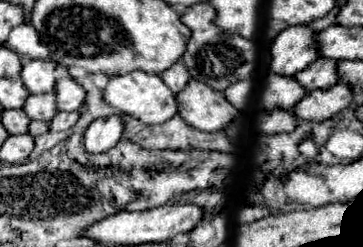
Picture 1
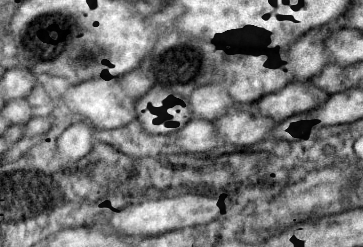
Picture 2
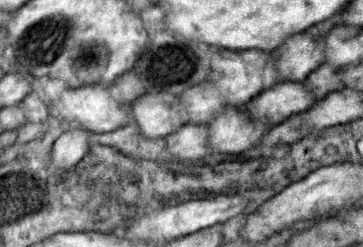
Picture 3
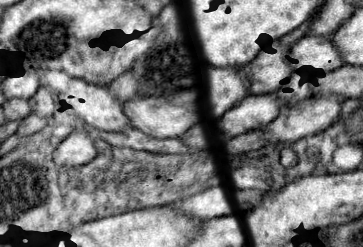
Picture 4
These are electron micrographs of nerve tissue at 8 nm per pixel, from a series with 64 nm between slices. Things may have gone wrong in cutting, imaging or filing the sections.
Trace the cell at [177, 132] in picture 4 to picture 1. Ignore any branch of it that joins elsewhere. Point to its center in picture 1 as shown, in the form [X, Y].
[205, 108]

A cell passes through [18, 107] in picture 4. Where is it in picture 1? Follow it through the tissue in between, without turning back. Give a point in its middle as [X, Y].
[41, 106]

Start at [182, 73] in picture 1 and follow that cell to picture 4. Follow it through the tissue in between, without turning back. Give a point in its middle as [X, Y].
[124, 86]

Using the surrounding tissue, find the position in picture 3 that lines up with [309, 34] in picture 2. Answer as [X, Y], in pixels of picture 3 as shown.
[311, 31]

